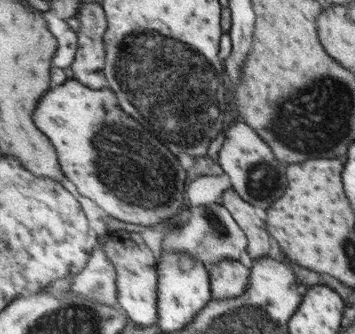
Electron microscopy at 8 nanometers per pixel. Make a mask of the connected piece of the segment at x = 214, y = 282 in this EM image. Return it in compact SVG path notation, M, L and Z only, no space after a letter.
M224 260L208 268L210 295L213 298L233 298L242 295L248 289L250 270L246 263Z

